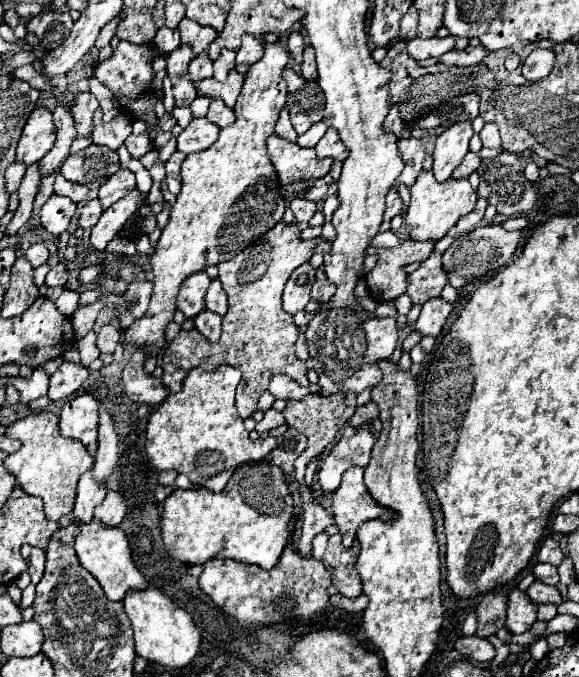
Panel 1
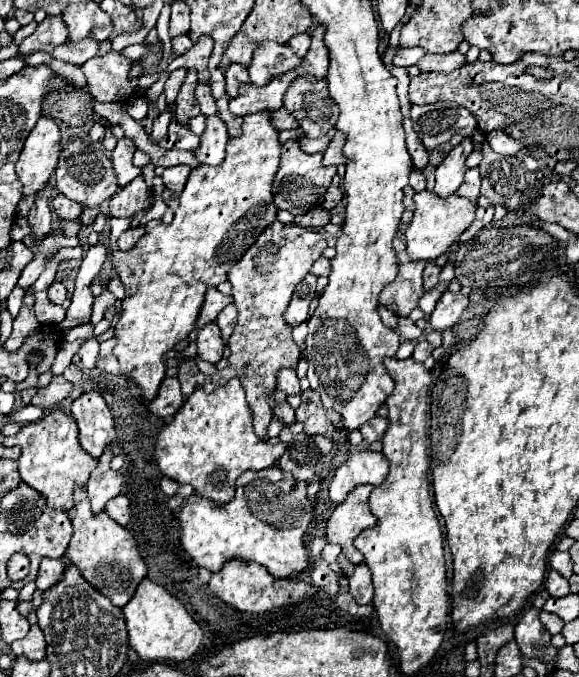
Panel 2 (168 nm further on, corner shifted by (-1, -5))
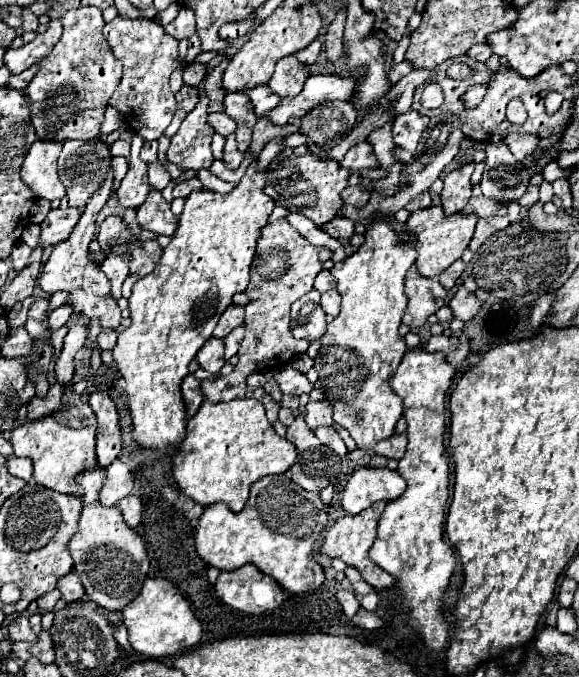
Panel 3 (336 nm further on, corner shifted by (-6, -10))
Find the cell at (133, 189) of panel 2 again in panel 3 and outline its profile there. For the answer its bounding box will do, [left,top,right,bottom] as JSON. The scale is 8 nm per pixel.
[138,190,180,236]

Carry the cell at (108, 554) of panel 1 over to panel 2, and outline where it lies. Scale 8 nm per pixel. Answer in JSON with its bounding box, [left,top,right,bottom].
[67,489,147,607]

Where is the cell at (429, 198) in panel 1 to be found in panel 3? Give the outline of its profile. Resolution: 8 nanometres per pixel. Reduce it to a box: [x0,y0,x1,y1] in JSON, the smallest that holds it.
[404,206,476,278]

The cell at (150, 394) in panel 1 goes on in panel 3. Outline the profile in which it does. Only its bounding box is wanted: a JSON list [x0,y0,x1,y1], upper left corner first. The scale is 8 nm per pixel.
[182,374,204,418]

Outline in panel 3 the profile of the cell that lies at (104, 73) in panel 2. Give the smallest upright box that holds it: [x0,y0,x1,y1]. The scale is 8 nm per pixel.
[104,16,178,140]

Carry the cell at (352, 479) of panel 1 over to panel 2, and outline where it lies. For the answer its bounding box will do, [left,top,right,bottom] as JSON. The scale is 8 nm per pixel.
[327,485,377,563]

